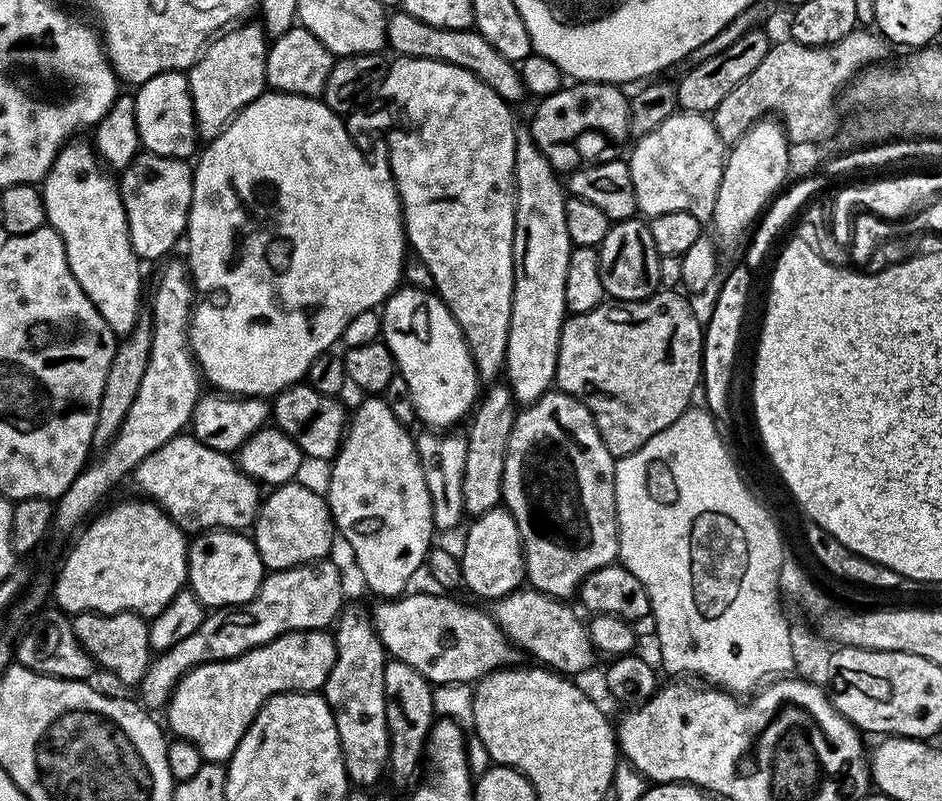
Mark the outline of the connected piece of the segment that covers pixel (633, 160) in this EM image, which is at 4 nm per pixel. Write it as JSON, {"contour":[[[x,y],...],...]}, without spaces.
{"contour":[[[682,110],[635,143],[628,161],[637,209],[648,218],[689,212],[702,224],[711,221],[726,159],[726,145],[711,119],[703,113]]]}

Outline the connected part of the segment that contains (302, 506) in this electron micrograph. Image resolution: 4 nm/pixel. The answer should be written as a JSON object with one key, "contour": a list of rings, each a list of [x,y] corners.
{"contour":[[[300,483],[273,487],[269,491],[272,493],[269,496],[267,493],[261,499],[256,522],[250,529],[265,569],[273,572],[297,568],[299,564],[314,564],[317,560],[325,559],[332,548],[332,539],[335,541],[338,536],[327,499]]]}

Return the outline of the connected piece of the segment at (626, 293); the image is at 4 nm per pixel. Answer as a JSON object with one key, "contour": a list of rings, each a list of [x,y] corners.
{"contour":[[[643,219],[615,221],[609,227],[606,238],[600,243],[600,273],[605,293],[613,301],[645,300],[661,287],[660,258],[650,238],[650,230]]]}

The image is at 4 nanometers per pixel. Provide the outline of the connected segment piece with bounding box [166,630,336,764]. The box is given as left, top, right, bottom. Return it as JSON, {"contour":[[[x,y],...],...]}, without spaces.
{"contour":[[[313,630],[310,632],[288,632],[284,636],[274,638],[262,646],[252,648],[232,660],[219,660],[209,664],[200,664],[176,683],[166,705],[168,712],[167,727],[172,727],[171,735],[181,740],[188,740],[200,751],[206,762],[224,764],[232,759],[238,742],[246,734],[246,730],[254,722],[258,710],[271,696],[283,692],[314,692],[319,693],[328,680],[330,670],[336,661],[336,642],[327,631]]]}

